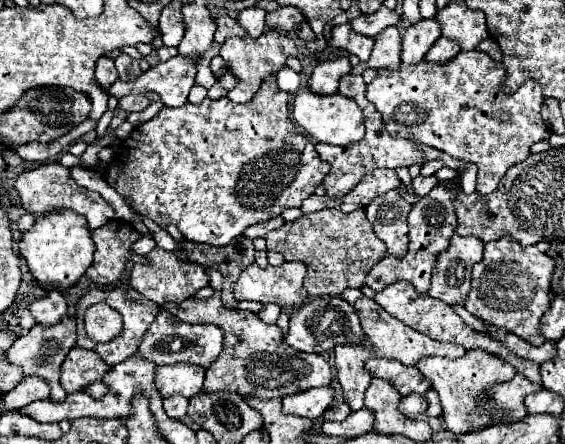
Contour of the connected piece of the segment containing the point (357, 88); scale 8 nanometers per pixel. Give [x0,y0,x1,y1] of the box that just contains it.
[316,74,478,198]

